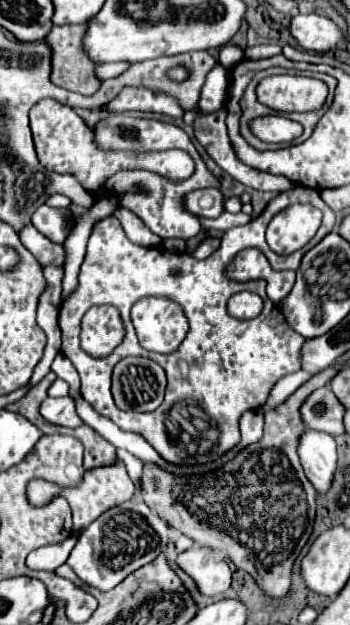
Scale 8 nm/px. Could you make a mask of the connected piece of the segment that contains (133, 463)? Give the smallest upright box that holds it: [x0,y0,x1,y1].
[117,449,143,483]

